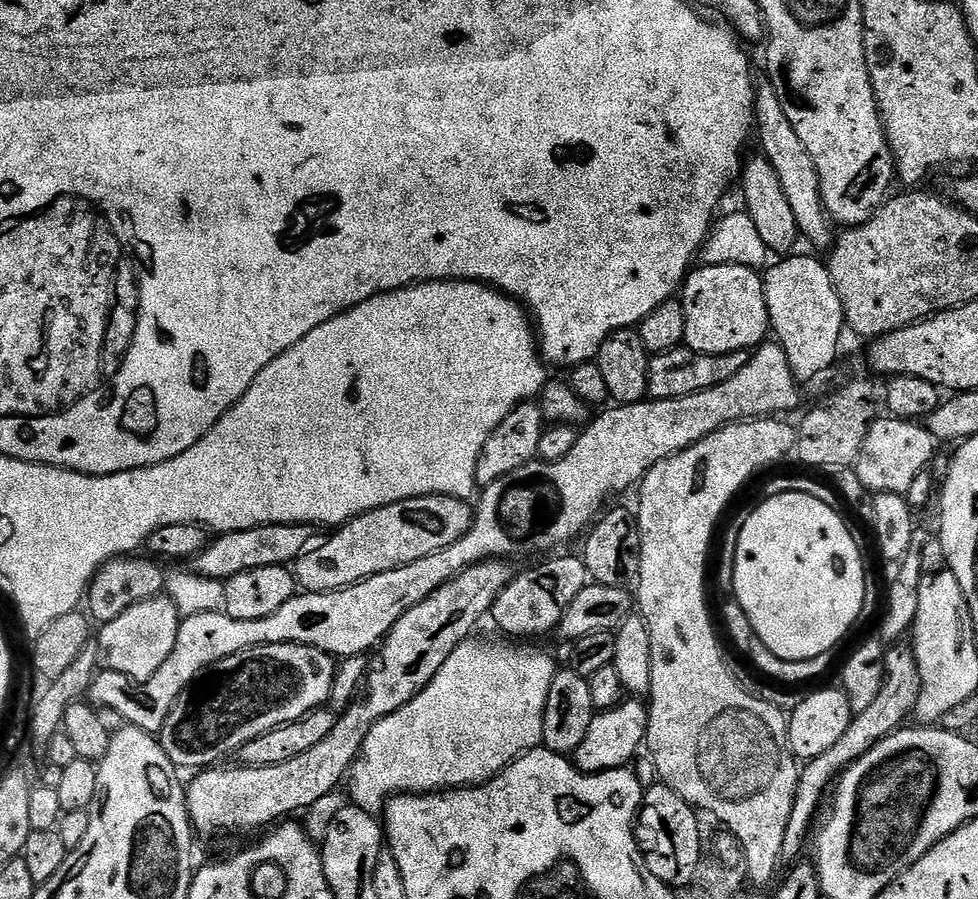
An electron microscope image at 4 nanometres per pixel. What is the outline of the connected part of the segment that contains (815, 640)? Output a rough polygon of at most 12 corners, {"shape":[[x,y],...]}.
{"shape":[[761,499],[731,591],[783,660],[829,655],[866,605],[833,505]]}

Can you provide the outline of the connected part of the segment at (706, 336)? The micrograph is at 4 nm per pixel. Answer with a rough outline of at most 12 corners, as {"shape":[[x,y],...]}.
{"shape":[[693,267],[684,344],[715,356],[769,335],[755,268]]}

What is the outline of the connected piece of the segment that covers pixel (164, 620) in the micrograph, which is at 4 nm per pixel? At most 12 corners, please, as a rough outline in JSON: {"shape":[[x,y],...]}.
{"shape":[[167,594],[98,632],[110,672],[150,678],[170,658],[182,617]]}

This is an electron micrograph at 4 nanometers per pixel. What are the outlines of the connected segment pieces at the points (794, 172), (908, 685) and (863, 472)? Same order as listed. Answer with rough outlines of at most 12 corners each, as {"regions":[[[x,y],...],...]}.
{"regions":[[[771,80],[755,85],[754,136],[801,237],[831,249],[814,158]],[[911,643],[884,654],[882,694],[799,769],[781,861],[795,861],[838,777],[905,727],[920,674]],[[873,420],[854,471],[904,496],[938,441],[914,420]]]}

